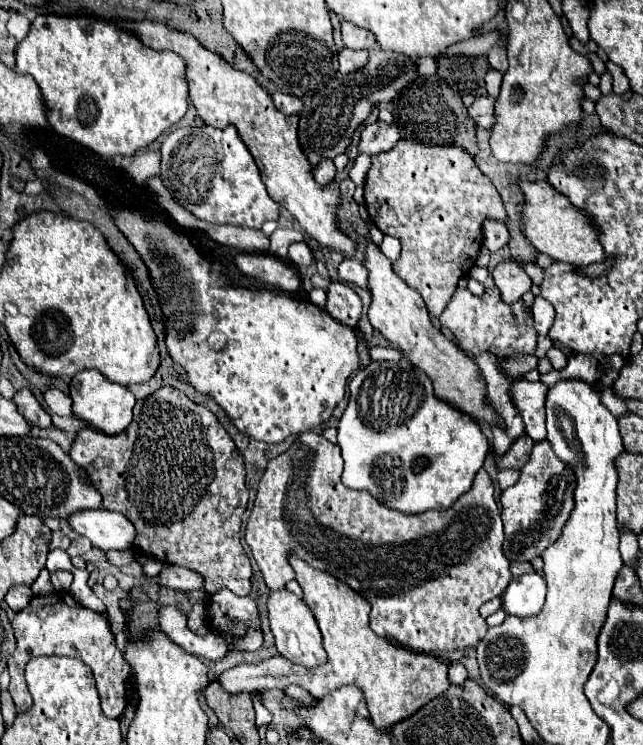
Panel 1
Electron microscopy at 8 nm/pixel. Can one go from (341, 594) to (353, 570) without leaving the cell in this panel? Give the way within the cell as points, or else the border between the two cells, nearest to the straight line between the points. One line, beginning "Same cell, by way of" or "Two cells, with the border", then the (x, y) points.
Two cells, with the border (330, 574), (333, 575), (333, 577), (340, 579), (340, 582), (346, 583), (349, 587), (351, 587), (352, 590), (357, 591), (359, 595), (363, 596)

